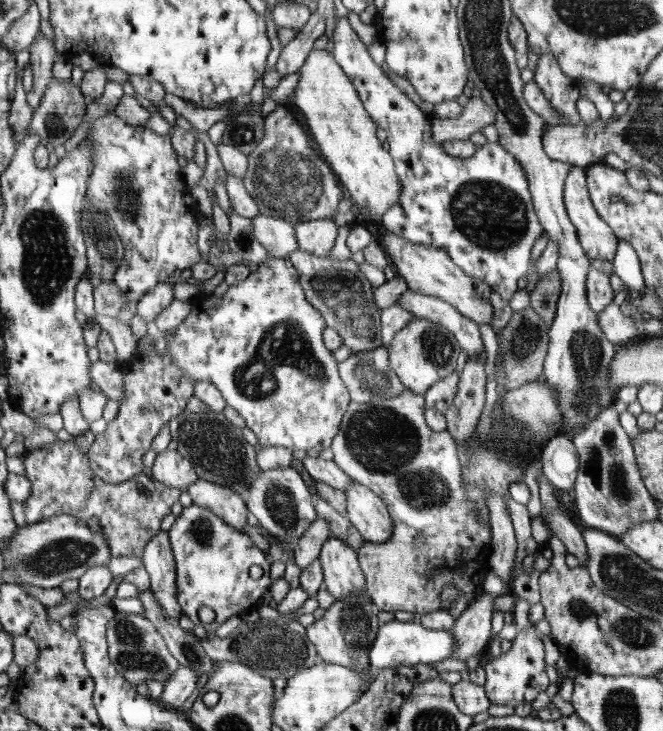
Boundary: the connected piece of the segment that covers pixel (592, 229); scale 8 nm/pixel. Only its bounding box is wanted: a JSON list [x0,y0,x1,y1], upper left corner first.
[564,165,618,264]

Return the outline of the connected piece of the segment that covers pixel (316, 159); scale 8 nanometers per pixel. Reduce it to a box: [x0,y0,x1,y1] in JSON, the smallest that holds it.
[243,105,344,225]

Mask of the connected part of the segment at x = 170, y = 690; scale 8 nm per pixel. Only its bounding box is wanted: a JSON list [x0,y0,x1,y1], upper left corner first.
[159,666,200,709]

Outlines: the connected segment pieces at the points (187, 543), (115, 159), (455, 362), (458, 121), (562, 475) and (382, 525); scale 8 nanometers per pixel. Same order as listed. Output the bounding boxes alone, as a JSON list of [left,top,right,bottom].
[[168,505,270,635],[80,111,201,326],[387,318,462,395],[431,95,496,145],[540,436,579,491],[344,480,394,544]]

